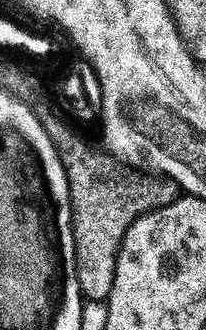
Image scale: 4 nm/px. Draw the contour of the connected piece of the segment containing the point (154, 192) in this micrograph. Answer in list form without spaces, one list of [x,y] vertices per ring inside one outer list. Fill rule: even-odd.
[[[59,126],[56,131],[56,138],[63,163],[67,169],[67,176],[70,178],[70,203],[74,206],[74,231],[78,245],[80,289],[89,302],[105,304],[110,298],[112,285],[116,281],[118,254],[128,229],[132,229],[132,225],[140,217],[172,205],[178,200],[180,198],[180,184],[175,178],[159,177],[157,174],[138,171],[111,155],[101,146],[93,147],[86,137],[77,135],[74,131],[77,130],[73,126]],[[74,147],[81,147],[82,154],[70,155],[70,151],[74,151]]]

